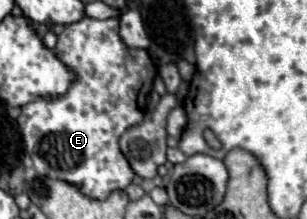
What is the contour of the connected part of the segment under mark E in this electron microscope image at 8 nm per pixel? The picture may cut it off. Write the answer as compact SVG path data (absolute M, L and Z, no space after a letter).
M84 18L76 24L66 26L64 32L58 36L54 54L74 72L74 80L66 94L58 98L38 96L34 102L22 106L18 126L26 144L26 152L32 156L38 176L64 180L76 186L88 198L104 200L112 190L124 190L134 180L134 172L120 152L118 138L124 134L126 128L138 124L144 118L144 102L138 98L140 84L152 84L156 76L156 66L146 50L128 48L120 40L118 18Z

